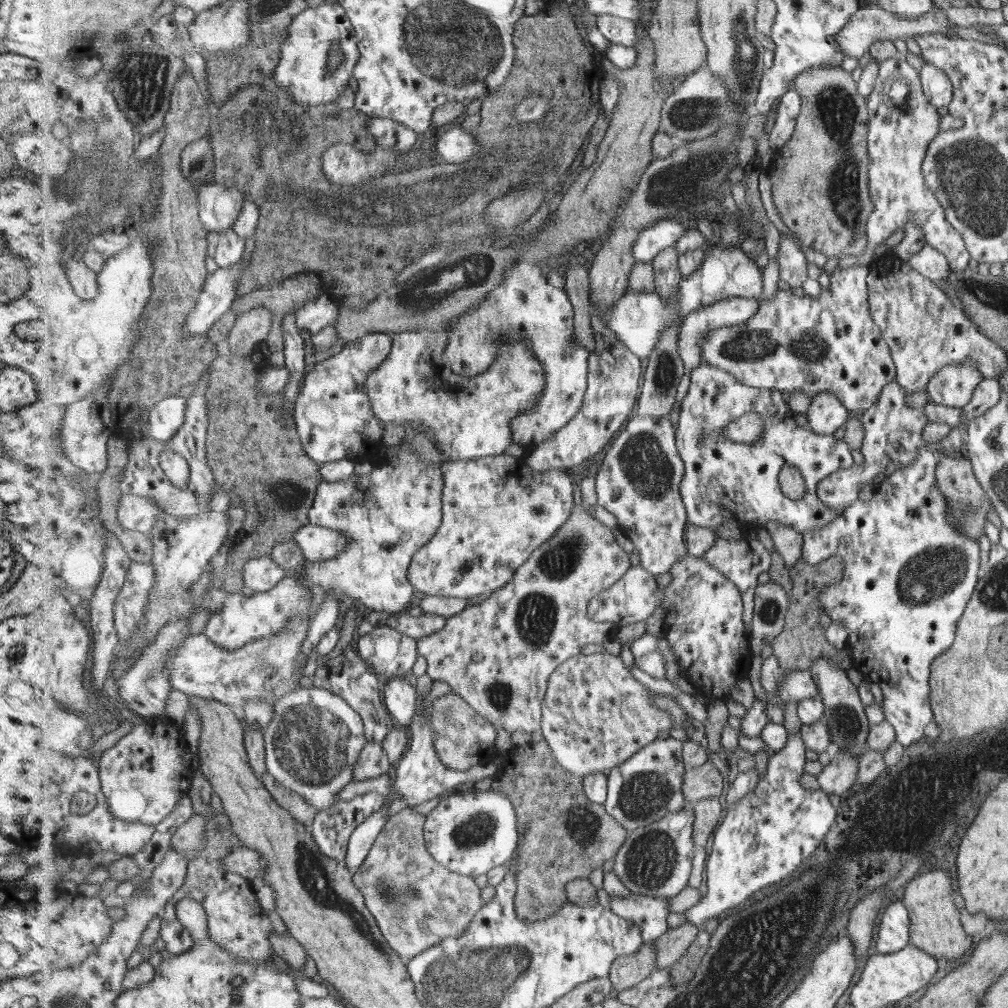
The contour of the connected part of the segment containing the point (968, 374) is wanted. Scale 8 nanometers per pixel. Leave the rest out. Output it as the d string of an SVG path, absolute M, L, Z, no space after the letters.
M947 364L939 368L929 380L925 392L928 399L941 406L961 408L969 402L977 384L983 380L981 372L965 364Z

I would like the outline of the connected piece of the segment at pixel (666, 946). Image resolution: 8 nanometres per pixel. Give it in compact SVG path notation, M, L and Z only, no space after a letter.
M695 925L679 926L675 929L669 929L661 938L655 941L655 946L659 948L659 960L655 963L655 971L663 968L672 968L674 964L687 954L691 943L699 935Z

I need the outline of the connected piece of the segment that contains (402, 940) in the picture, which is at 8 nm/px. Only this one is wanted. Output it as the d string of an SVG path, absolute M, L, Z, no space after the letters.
M409 806L390 817L367 858L353 876L381 932L406 963L425 950L437 947L445 939L463 934L476 914L487 904L482 896L482 888L475 884L473 877L449 871L433 858L424 836L425 821L427 816Z

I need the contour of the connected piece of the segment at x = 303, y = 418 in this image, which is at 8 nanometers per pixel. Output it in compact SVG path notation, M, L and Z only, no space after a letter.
M371 333L363 338L346 343L345 346L325 360L319 361L314 369L305 376L300 396L295 403L295 421L305 452L321 465L337 460L351 462L370 462L370 458L381 452L383 436L385 436L385 421L379 419L371 407L368 396L367 380L371 372L375 372L381 364L388 360L393 350L393 337L389 333Z

